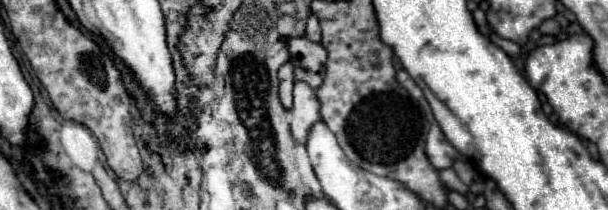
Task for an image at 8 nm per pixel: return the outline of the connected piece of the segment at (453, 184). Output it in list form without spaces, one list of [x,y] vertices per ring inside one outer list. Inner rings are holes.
[[[452,168],[440,170],[440,180],[442,180],[448,188],[452,188],[452,190],[456,190],[456,192],[460,192],[460,194],[466,194],[466,192],[468,192],[468,186],[462,184],[462,180],[456,176],[456,172],[454,172]]]

